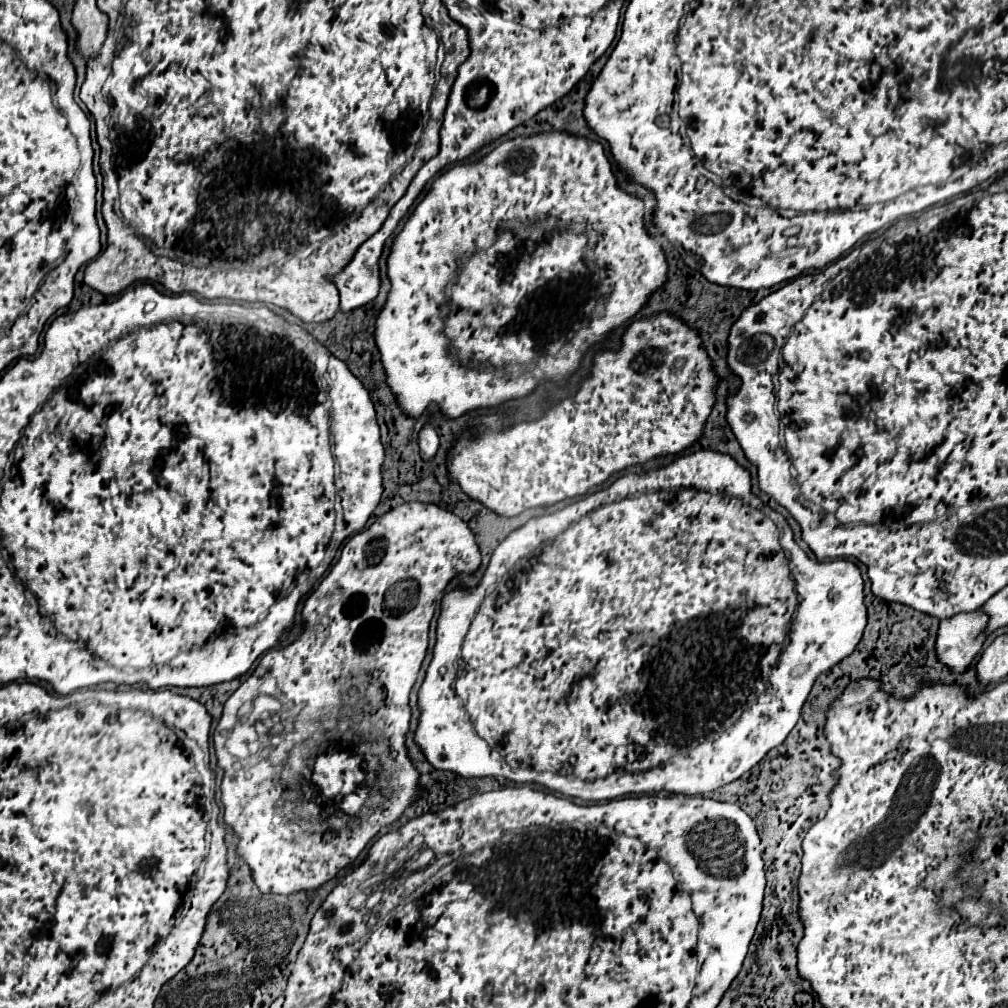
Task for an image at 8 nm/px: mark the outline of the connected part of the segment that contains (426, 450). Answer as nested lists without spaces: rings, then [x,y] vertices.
[[[426,426],[424,430],[420,430],[420,440],[418,442],[420,442],[420,456],[422,456],[422,460],[424,462],[430,462],[436,456],[438,446],[440,446],[434,428],[432,426]]]

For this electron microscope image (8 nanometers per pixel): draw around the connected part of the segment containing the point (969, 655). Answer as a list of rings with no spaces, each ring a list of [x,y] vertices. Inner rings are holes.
[[[982,608],[942,620],[936,640],[938,658],[954,672],[964,672],[986,642],[986,624],[988,616]]]

